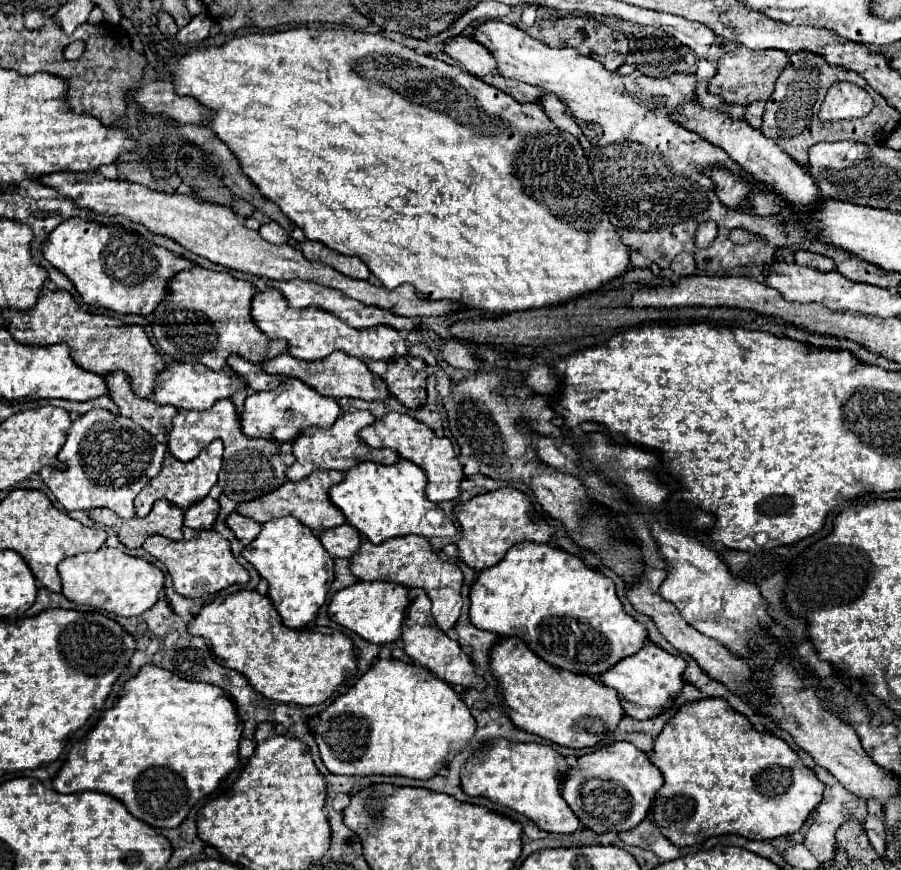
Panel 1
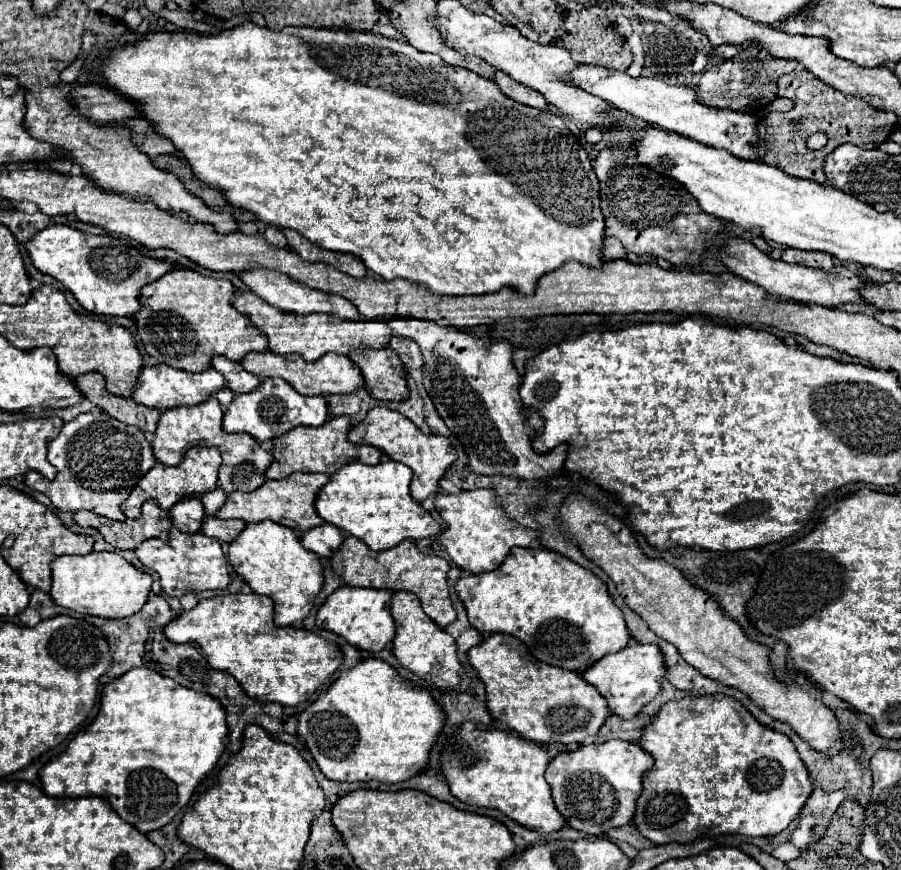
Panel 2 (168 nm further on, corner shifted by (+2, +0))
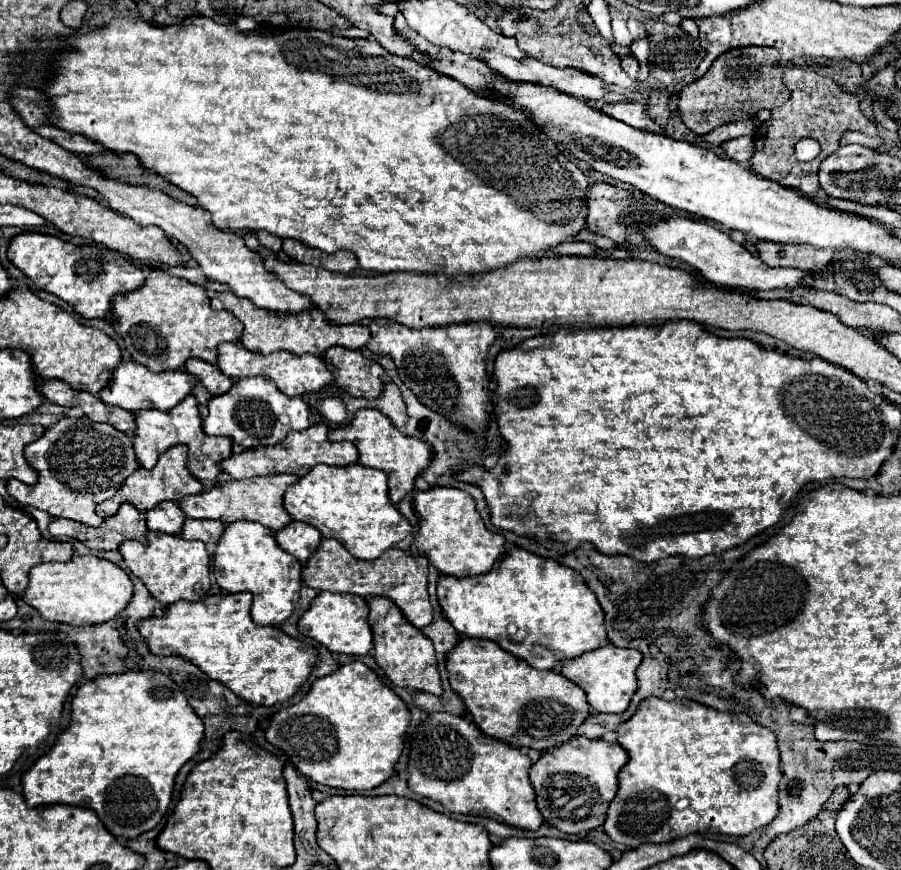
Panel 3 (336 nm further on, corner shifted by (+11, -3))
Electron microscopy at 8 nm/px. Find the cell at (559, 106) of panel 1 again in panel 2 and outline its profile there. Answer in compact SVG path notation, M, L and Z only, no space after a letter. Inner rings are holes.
M496 71L496 73L494 73L494 83L500 87L500 91L502 91L506 97L510 97L510 99L522 103L522 105L536 107L536 109L542 109L542 111L548 109L548 103L544 101L544 97L542 97L538 91L534 91L534 89L530 89L530 87L526 87L526 85L520 85L520 83L516 83L516 81L512 81L512 77L508 77L508 75L502 73L502 71Z

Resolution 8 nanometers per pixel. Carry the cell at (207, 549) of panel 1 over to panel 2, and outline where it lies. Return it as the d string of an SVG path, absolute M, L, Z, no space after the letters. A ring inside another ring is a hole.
M176 527L170 529L170 539L148 539L134 549L140 563L160 575L160 587L170 597L182 597L186 593L200 593L208 589L226 589L230 583L228 561L222 553L218 539L210 539L204 533L180 533Z

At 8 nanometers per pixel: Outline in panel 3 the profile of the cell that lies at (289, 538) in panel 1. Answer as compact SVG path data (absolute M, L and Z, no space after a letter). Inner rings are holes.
M233 522L227 524L221 540L217 542L217 552L213 560L213 574L217 584L235 594L251 592L253 608L251 616L255 624L261 626L279 626L285 622L297 600L301 588L301 564L295 556L287 554L277 542L269 528L257 522Z

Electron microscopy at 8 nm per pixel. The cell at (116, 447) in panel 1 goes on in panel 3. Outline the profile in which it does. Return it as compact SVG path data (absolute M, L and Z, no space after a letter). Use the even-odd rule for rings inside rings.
M87 416L61 418L57 424L49 426L41 438L25 448L25 458L39 472L37 484L27 486L19 480L9 480L7 492L25 506L45 510L55 518L83 522L87 526L103 522L95 512L97 504L109 500L127 476L139 468L131 438L109 424L93 422Z

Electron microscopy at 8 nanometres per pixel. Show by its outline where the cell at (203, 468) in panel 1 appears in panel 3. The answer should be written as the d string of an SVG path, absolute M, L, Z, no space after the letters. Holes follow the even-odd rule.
M181 444L169 448L167 452L163 452L159 456L159 462L155 464L155 468L151 468L151 470L139 468L137 472L133 472L133 476L129 476L129 480L125 480L125 484L117 490L117 494L111 500L105 500L105 502L101 502L97 506L97 514L101 518L109 518L109 516L117 514L117 508L121 504L125 504L125 502L133 504L141 512L147 512L159 502L165 502L165 500L179 502L179 500L183 500L189 494L199 494L203 490L203 484L189 472L187 456L189 456L189 448L185 448Z

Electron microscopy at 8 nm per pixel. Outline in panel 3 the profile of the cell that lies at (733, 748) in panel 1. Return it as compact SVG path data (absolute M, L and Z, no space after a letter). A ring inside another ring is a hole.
M647 698L639 704L637 712L623 722L617 728L617 742L629 752L629 762L625 764L625 768L621 768L619 774L619 792L613 798L609 810L607 810L607 820L603 824L603 830L619 844L627 846L627 848L639 848L641 844L659 844L659 842L667 842L667 840L675 840L677 836L689 836L695 832L711 832L711 834L727 834L727 836L747 836L753 830L763 830L767 824L771 824L777 818L779 808L779 782L781 782L781 758L777 752L777 738L773 736L773 732L769 728L763 728L759 724L755 724L745 712L733 714L733 712L719 712L715 708L703 706L699 702L693 700L663 700L663 698Z

